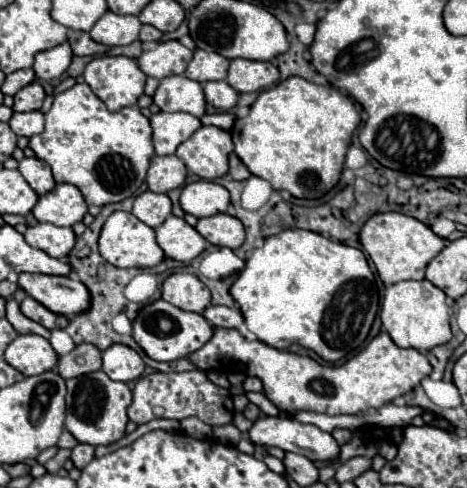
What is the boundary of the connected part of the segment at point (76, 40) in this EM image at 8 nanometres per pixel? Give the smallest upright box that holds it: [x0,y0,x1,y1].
[69,31,107,55]

